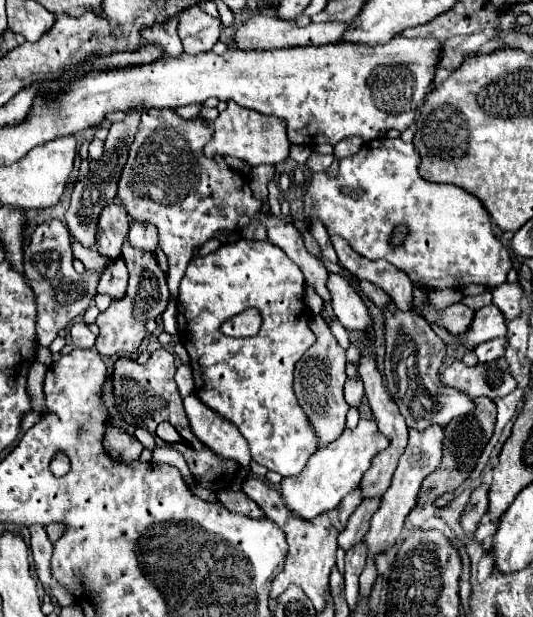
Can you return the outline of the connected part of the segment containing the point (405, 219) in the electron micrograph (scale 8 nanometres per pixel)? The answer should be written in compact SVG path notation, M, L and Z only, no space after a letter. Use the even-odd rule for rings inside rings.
M381 137L363 143L359 153L339 161L339 169L335 175L327 171L313 173L309 183L305 183L303 213L307 219L319 219L327 227L329 235L343 237L365 259L389 261L391 265L407 273L415 287L423 287L423 291L433 291L433 289L461 291L465 285L471 283L497 287L507 279L507 273L511 269L511 257L507 249L501 245L501 241L495 237L491 217L483 207L483 203L465 189L459 189L457 185L435 185L425 181L419 175L419 153L415 151L413 143L405 143L401 137L397 139ZM341 187L363 189L365 195L353 199L349 195L341 195ZM399 223L405 223L409 227L409 235L405 243L395 249L389 245L389 239L391 231Z

